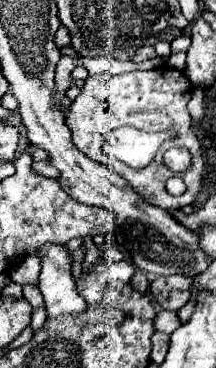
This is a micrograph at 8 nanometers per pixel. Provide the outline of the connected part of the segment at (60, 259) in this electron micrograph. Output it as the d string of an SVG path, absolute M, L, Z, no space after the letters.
M47 245L41 249L41 275L39 291L45 297L47 319L61 315L85 313L85 299L77 295L75 281L71 277L71 259L65 245Z

